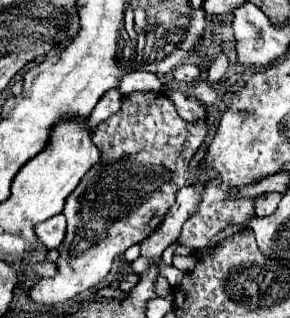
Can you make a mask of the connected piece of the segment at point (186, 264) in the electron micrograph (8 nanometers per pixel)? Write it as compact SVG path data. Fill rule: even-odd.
M193 254L190 256L174 255L172 261L172 264L183 272L193 270L196 263L197 259Z

